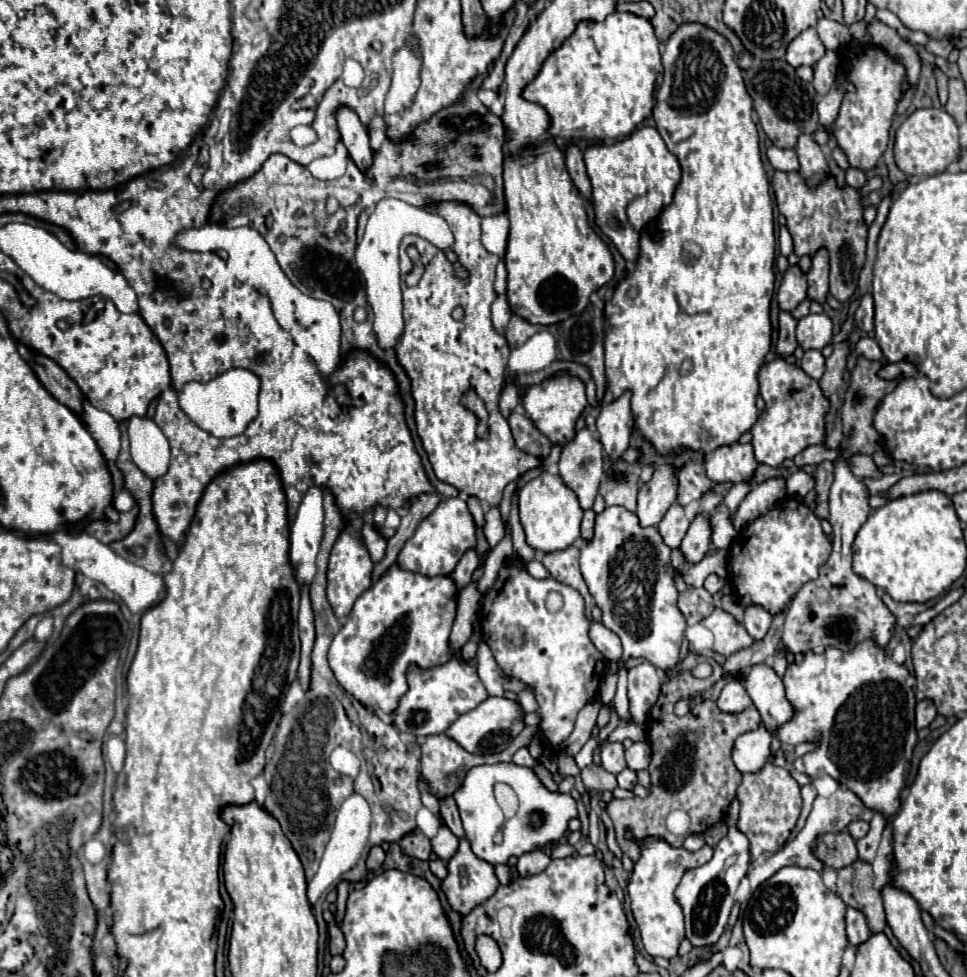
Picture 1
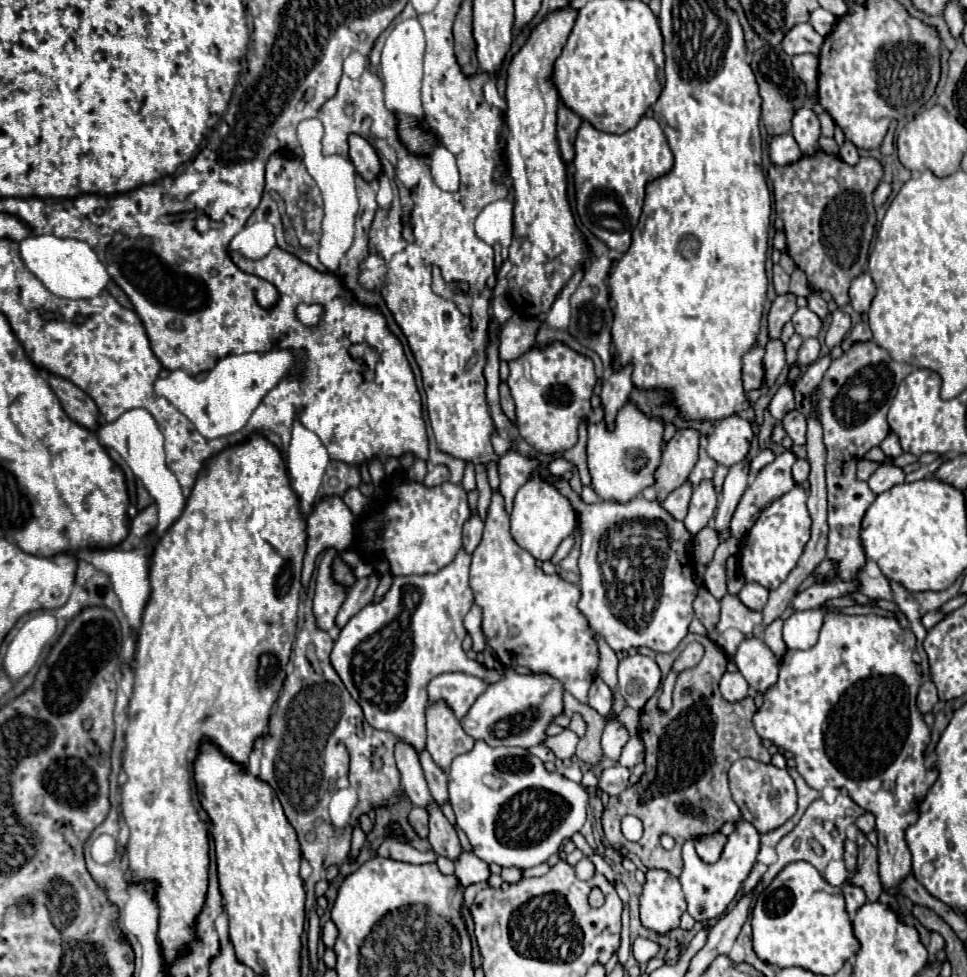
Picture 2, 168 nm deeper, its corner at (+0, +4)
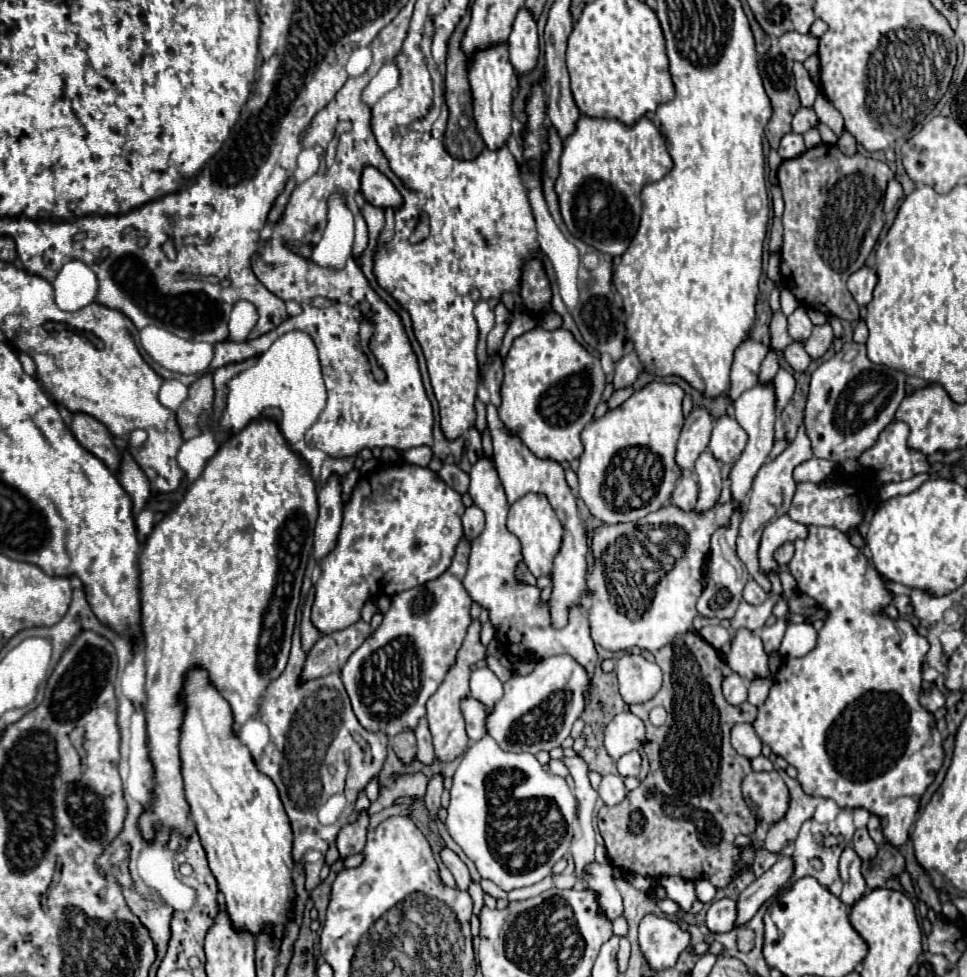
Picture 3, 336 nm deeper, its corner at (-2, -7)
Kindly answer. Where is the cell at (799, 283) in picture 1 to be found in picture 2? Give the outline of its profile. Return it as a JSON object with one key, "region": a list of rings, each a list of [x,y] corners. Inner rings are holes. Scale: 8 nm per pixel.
{"region":[[[792,292],[776,296],[772,302],[770,314],[768,314],[768,328],[770,328],[770,338],[780,338],[782,326],[792,318],[792,314],[798,310],[796,306],[796,296]]]}

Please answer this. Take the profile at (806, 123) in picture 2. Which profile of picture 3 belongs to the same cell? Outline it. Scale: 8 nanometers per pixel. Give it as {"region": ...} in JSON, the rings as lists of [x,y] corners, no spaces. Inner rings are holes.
{"region":[[[800,107],[794,115],[794,121],[792,121],[792,131],[794,133],[806,133],[810,127],[814,127],[814,123],[818,121],[814,109],[810,107]]]}

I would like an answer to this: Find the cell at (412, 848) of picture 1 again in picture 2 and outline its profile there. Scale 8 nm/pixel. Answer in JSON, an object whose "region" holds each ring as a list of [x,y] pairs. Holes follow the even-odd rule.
{"region":[[[412,808],[408,822],[420,838],[428,838],[428,812],[424,812],[424,808]]]}

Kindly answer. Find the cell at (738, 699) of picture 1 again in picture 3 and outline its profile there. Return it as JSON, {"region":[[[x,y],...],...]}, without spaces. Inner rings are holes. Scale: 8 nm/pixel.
{"region":[[[732,673],[732,675],[724,677],[724,681],[722,681],[722,693],[724,693],[724,699],[730,705],[744,703],[746,701],[746,691],[748,691],[748,683],[738,673]]]}

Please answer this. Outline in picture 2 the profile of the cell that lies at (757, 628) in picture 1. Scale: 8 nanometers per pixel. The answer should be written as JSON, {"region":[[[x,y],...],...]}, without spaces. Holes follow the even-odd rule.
{"region":[[[744,584],[744,588],[740,590],[738,598],[742,600],[744,606],[748,606],[754,612],[762,612],[762,608],[768,602],[768,590],[760,588],[760,584]]]}

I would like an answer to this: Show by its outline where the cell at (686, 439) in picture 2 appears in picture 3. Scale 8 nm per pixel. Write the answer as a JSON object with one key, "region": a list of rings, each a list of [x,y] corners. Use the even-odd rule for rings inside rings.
{"region":[[[694,407],[690,411],[682,427],[678,451],[676,451],[676,463],[680,465],[682,471],[692,469],[698,455],[706,451],[712,427],[714,427],[714,419],[706,407]]]}

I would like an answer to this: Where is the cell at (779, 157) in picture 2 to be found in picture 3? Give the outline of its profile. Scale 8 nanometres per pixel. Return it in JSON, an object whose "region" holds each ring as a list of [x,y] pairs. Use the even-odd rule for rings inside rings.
{"region":[[[786,133],[782,137],[782,143],[778,147],[778,153],[782,159],[792,159],[794,155],[802,155],[802,151],[806,151],[806,147],[800,133]]]}

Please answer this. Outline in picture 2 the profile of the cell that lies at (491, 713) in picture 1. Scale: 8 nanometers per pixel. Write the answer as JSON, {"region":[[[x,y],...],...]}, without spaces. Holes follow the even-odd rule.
{"region":[[[506,668],[500,684],[490,684],[484,694],[476,698],[468,714],[460,720],[464,732],[474,740],[484,740],[488,746],[520,746],[530,748],[542,744],[544,730],[550,720],[562,712],[562,684],[548,674],[522,676]]]}

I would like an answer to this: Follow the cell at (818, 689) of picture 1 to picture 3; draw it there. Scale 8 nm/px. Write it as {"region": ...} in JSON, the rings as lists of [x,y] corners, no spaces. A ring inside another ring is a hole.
{"region":[[[808,525],[808,537],[806,539],[796,539],[794,541],[796,553],[788,563],[788,571],[792,573],[792,577],[796,579],[798,591],[802,591],[804,595],[812,597],[828,615],[824,619],[824,627],[818,631],[818,641],[816,647],[806,653],[804,657],[798,659],[786,659],[774,679],[774,685],[770,689],[768,699],[764,701],[764,705],[758,707],[758,717],[754,721],[754,729],[758,733],[758,737],[762,739],[762,743],[770,745],[772,753],[782,755],[790,765],[796,767],[798,771],[798,781],[804,789],[804,793],[812,795],[812,797],[828,797],[834,799],[838,807],[862,807],[874,815],[880,817],[882,821],[882,829],[884,829],[884,837],[888,843],[902,847],[908,841],[908,831],[912,827],[912,823],[916,821],[916,813],[918,813],[918,805],[920,805],[920,797],[924,795],[926,787],[934,781],[936,771],[942,767],[944,761],[944,747],[942,747],[942,735],[936,727],[936,719],[930,711],[926,711],[920,703],[918,703],[918,695],[920,695],[920,683],[922,683],[922,665],[926,659],[926,653],[930,649],[930,643],[926,637],[918,635],[916,629],[912,627],[910,621],[904,619],[890,619],[884,613],[884,607],[892,603],[892,593],[888,589],[888,583],[884,581],[884,577],[868,563],[868,559],[864,557],[864,553],[854,547],[848,537],[834,529],[834,527],[816,527],[816,525]]]}

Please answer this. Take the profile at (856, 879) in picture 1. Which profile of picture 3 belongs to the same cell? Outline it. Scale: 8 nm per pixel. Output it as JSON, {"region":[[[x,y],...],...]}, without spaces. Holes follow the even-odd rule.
{"region":[[[866,827],[856,829],[856,833],[854,833],[852,839],[852,847],[854,847],[854,851],[858,851],[860,859],[874,859],[876,851],[878,851],[878,847],[872,841],[872,837],[868,835],[868,829]]]}

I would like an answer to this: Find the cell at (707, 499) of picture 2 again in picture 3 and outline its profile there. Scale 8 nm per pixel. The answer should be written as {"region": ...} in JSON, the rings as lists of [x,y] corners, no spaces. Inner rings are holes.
{"region":[[[704,451],[696,459],[694,471],[698,475],[698,485],[700,485],[700,497],[696,503],[696,511],[706,511],[720,497],[720,489],[722,489],[720,467],[718,467],[718,461],[714,459],[714,455],[710,451]]]}

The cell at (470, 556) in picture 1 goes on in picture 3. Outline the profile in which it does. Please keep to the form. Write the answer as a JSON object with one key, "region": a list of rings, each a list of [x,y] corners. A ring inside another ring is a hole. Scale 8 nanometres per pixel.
{"region":[[[476,505],[468,507],[462,515],[462,525],[464,525],[464,535],[468,537],[468,541],[476,539],[484,527],[484,513]]]}

